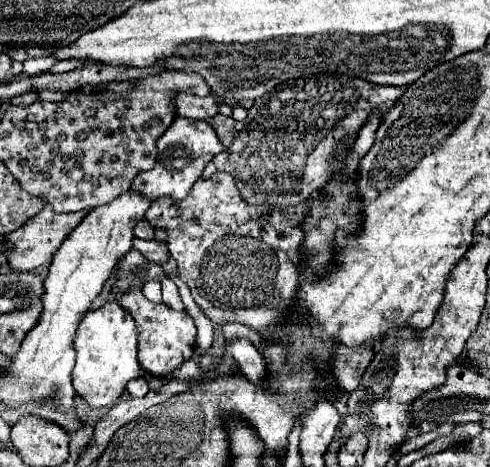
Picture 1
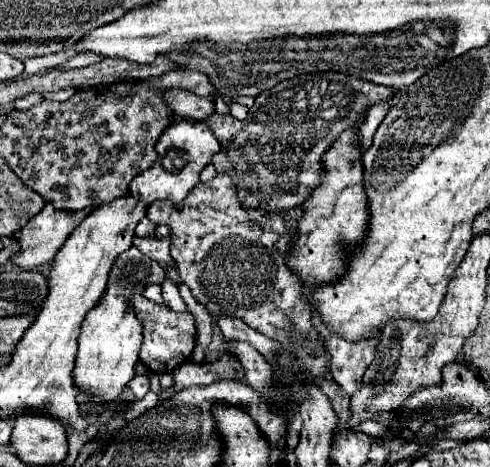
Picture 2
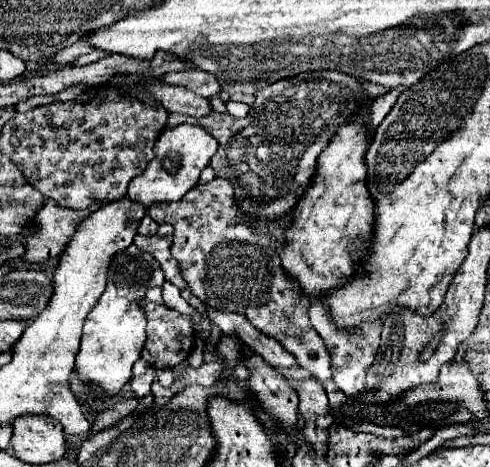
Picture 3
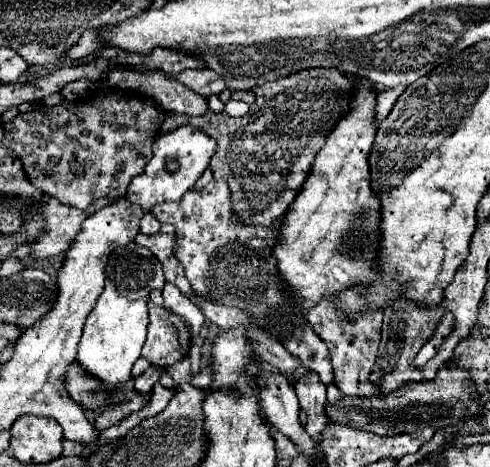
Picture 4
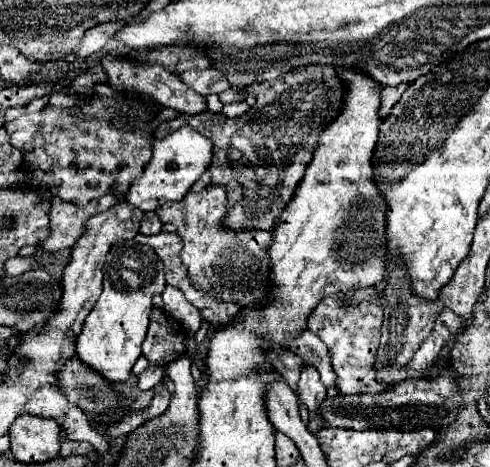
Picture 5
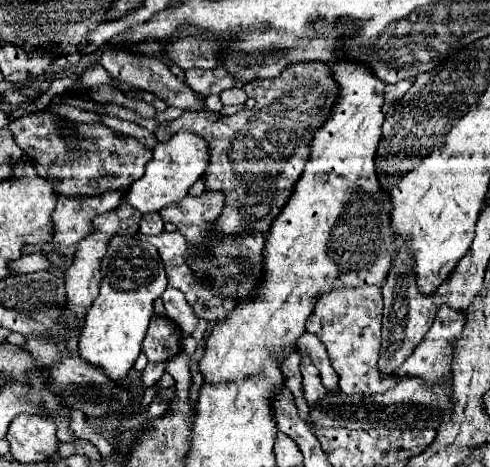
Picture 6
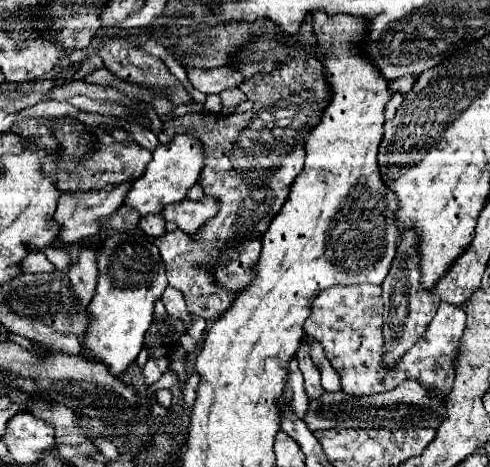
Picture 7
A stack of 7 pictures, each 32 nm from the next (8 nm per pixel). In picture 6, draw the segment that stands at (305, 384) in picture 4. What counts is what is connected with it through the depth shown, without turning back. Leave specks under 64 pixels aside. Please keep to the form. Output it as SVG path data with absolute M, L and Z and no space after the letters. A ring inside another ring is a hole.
M302 354L300 372L302 372L302 392L304 392L304 398L306 398L308 406L314 408L318 404L318 400L322 400L328 394L328 390L322 386L320 374L316 372L314 364L304 354Z

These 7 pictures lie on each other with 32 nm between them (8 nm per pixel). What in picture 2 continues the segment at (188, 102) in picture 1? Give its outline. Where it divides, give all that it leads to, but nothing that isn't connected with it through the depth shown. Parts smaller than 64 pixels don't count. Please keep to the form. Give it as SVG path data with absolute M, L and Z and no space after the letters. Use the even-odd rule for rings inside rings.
M168 90L164 92L166 104L172 108L174 114L194 120L206 120L214 114L214 96L202 98L188 90Z

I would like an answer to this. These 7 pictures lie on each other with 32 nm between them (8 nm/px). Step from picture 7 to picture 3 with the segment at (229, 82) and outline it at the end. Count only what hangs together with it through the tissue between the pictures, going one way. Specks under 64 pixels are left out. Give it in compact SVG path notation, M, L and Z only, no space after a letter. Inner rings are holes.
M180 70L180 72L168 72L162 76L164 84L174 84L174 86L184 86L204 98L212 98L220 92L220 84L214 80L212 74L202 72L202 70Z

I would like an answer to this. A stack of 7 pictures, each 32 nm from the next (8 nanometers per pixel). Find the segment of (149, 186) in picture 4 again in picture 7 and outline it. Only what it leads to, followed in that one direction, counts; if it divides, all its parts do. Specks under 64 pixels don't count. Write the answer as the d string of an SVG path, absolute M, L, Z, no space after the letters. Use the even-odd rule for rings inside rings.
M178 134L168 144L160 144L152 152L152 160L146 166L146 172L142 178L134 180L132 188L128 190L124 204L138 210L142 216L146 214L158 214L164 206L180 202L186 192L196 184L200 178L200 172L204 168L204 146L198 138L190 134Z

